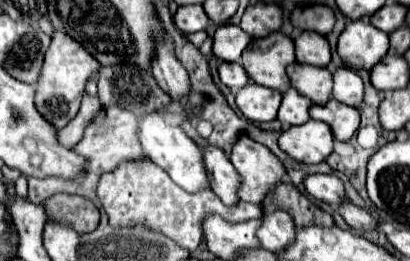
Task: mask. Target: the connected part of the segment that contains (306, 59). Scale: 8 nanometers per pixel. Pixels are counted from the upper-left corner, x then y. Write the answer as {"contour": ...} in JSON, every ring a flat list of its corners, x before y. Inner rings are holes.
{"contour":[[301,32,295,38,295,54,297,62,327,66,331,62,331,50,325,36,317,36,317,32]]}

